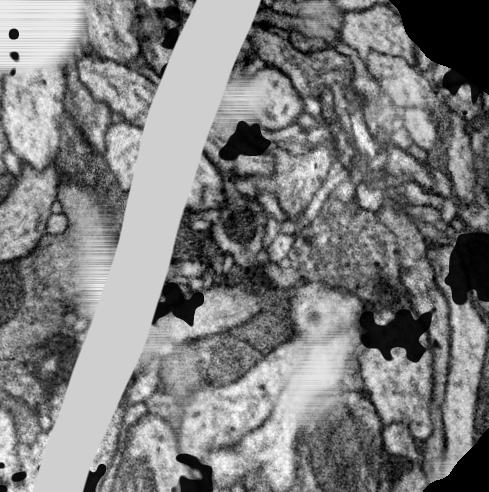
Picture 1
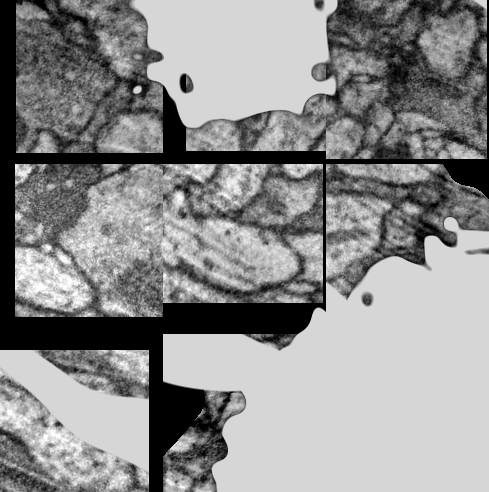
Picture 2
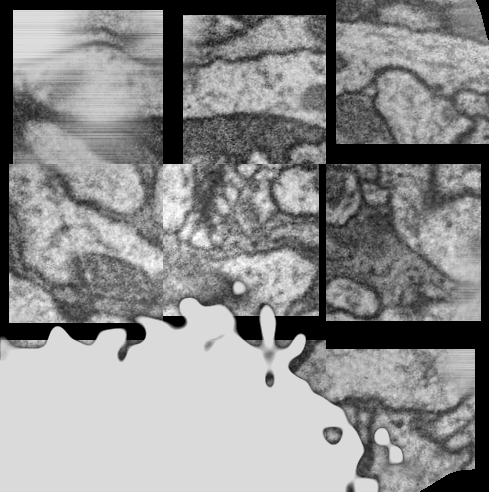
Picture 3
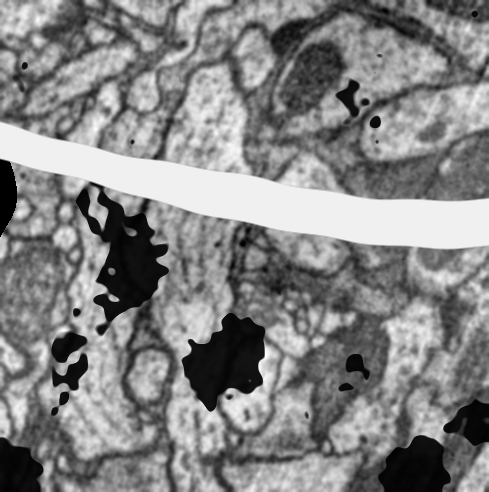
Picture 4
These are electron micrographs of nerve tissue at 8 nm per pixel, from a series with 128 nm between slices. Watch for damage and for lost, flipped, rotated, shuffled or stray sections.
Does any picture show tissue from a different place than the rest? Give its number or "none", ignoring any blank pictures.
none

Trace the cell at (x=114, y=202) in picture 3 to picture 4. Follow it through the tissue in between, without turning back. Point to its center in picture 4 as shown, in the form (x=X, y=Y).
(x=429, y=122)

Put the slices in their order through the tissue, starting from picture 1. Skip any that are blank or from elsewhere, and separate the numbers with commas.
1, 2, 4, 3

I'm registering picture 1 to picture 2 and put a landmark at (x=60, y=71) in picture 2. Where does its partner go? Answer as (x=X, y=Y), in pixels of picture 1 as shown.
(x=46, y=375)

